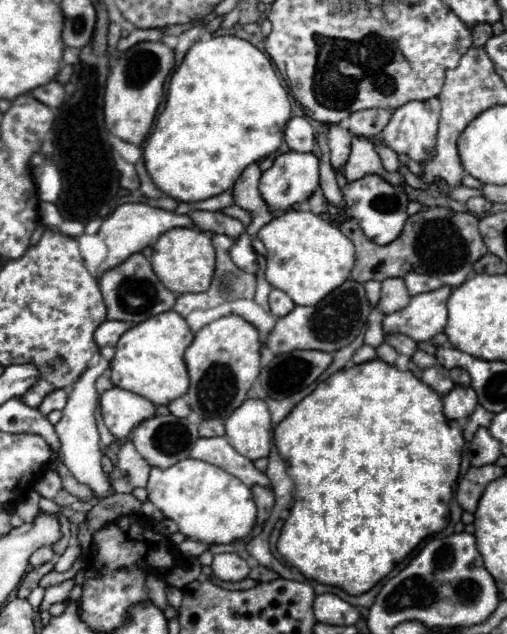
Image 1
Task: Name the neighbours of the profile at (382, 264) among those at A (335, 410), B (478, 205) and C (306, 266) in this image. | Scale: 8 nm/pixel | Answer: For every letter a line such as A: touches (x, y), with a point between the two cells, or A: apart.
A: apart
B: touches (473, 213)
C: touches (352, 246)

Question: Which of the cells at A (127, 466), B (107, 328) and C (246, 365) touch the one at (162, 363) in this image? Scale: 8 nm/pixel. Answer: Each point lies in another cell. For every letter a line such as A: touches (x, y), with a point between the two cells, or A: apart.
A: apart
B: touches (121, 334)
C: touches (186, 365)

